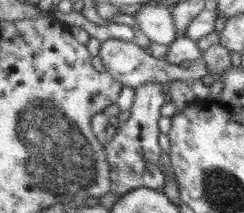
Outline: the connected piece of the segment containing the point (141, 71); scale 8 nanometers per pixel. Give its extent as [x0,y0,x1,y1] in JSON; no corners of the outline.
[98,39,210,89]

